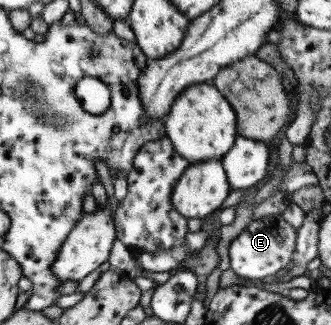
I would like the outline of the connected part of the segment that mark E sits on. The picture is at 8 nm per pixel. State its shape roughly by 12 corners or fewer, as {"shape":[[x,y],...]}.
{"shape":[[280,214],[252,220],[227,248],[229,268],[264,279],[293,255]]}

